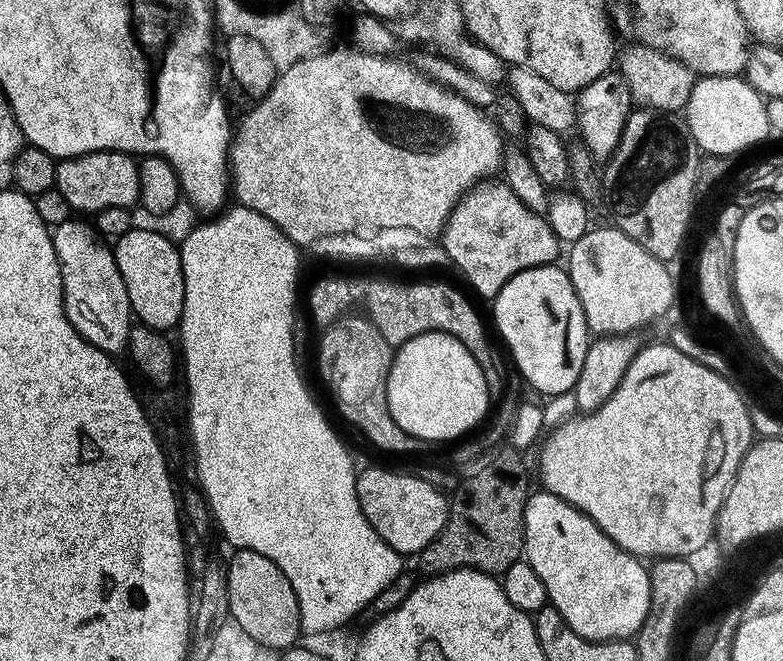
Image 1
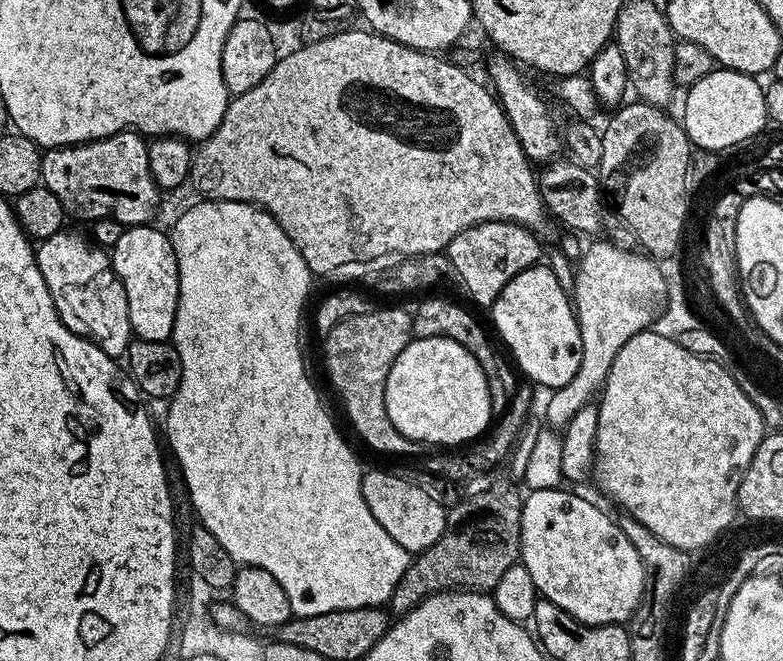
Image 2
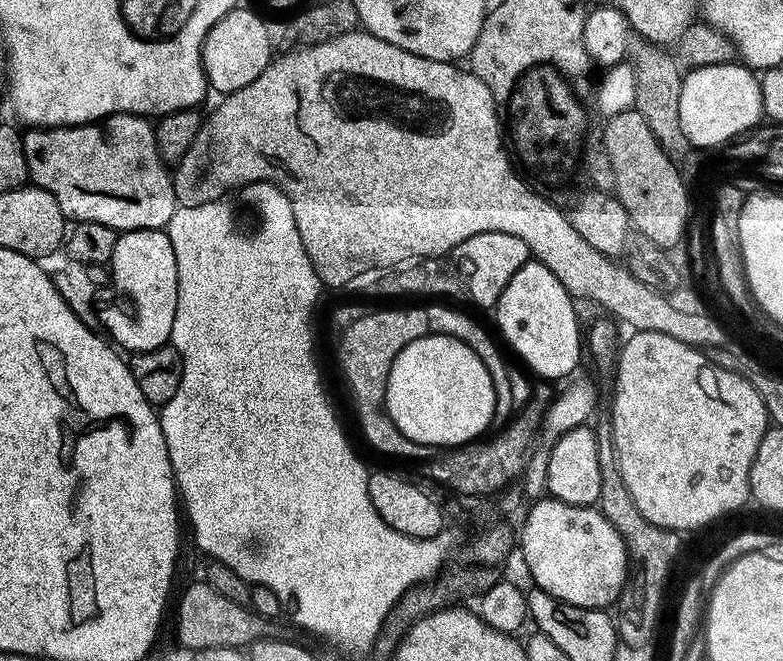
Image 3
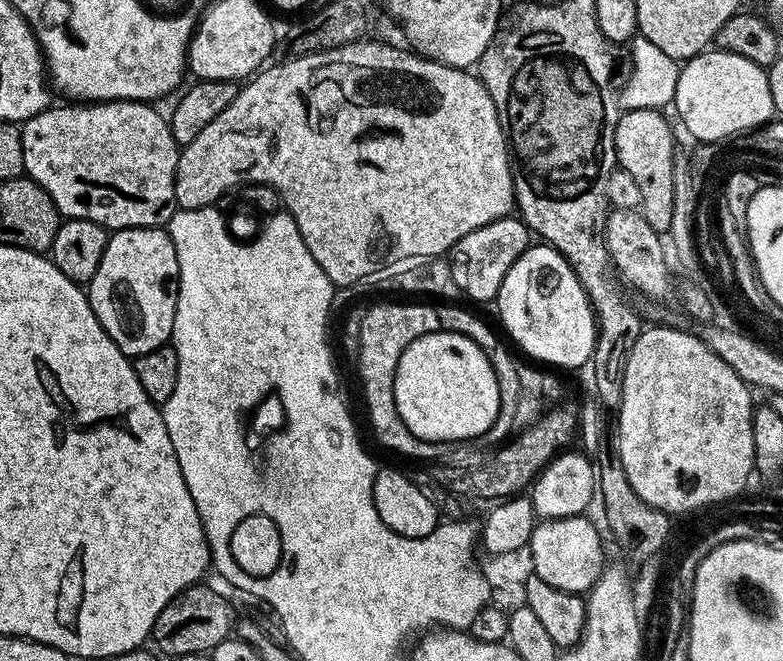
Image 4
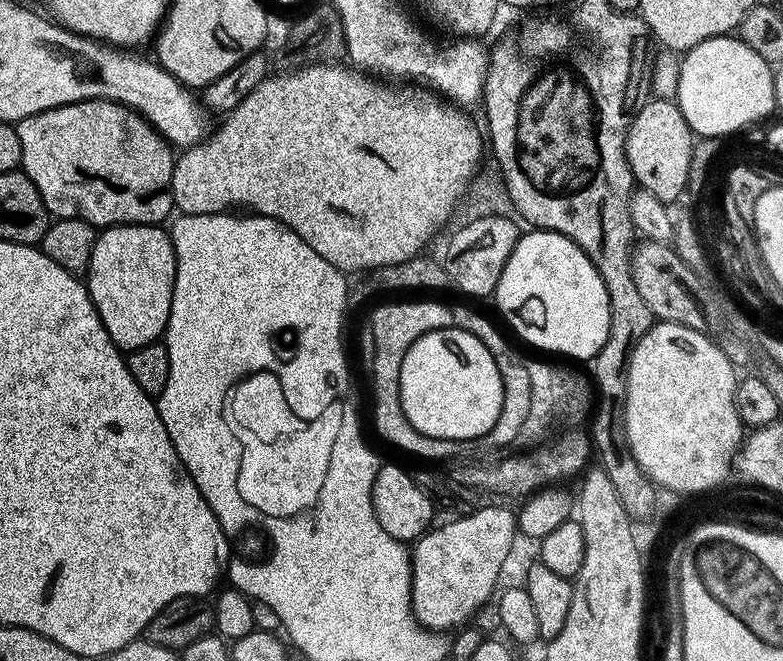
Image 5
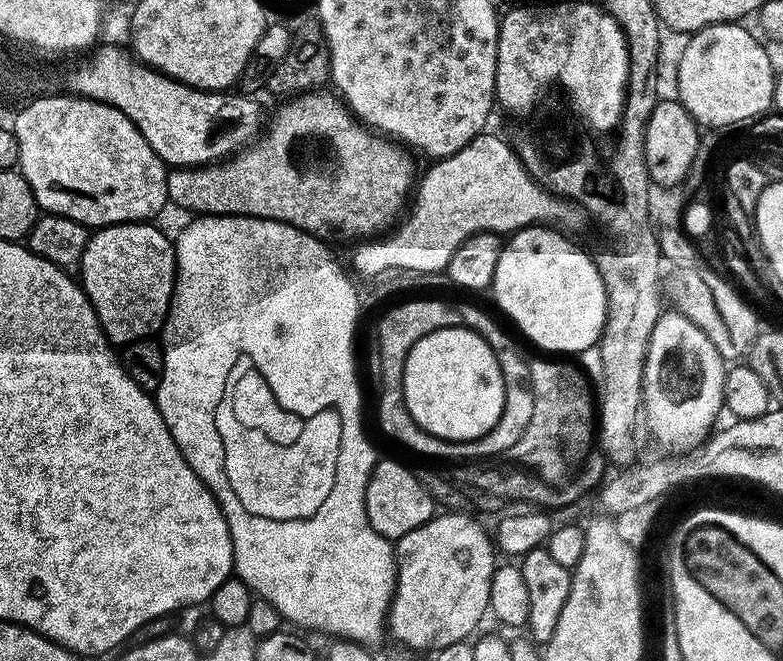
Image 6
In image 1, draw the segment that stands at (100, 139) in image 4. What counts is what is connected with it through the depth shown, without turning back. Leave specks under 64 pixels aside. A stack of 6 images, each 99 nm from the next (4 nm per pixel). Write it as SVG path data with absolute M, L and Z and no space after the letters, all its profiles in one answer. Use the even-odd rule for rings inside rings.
M91 152L56 164L55 191L66 198L69 209L95 214L107 208L131 209L140 198L140 170L126 152Z

